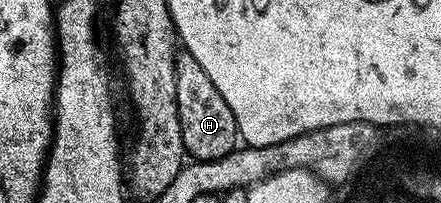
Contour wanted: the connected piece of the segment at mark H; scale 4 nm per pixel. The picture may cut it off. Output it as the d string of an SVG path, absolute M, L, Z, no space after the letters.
M183 50L176 53L176 101L184 149L193 159L220 159L237 147L237 123L230 106L226 106L226 98L218 94L218 86L210 82L202 65L189 52Z

